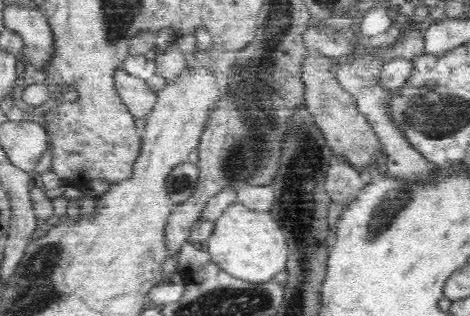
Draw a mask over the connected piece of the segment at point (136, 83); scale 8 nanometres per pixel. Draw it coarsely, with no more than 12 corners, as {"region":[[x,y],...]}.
{"region":[[121,68],[113,80],[133,117],[146,118],[157,93]]}

